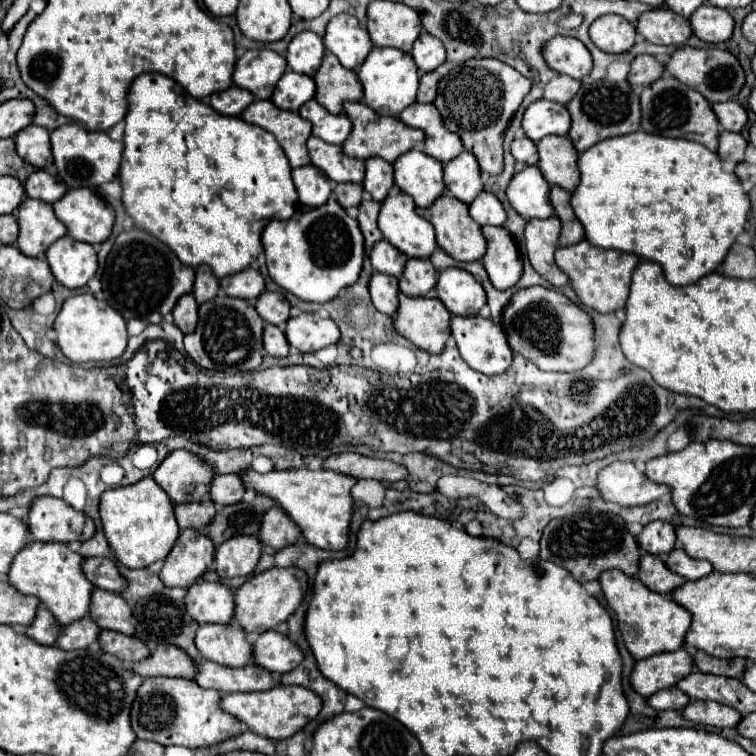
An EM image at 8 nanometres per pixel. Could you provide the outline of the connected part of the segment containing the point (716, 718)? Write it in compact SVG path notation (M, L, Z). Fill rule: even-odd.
M692 701L682 709L682 715L692 723L712 727L736 727L736 723L742 717L736 709L724 707L716 701Z

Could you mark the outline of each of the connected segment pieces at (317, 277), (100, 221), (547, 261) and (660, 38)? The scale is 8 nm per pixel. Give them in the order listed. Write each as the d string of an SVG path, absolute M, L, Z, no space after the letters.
M334 195L322 207L300 207L288 221L270 221L262 245L270 277L302 301L332 301L340 289L356 283L362 271L364 237L356 219L348 217Z
M90 187L70 189L54 203L54 213L66 225L72 239L90 245L104 243L110 237L116 219L112 205L104 197L100 199Z
M556 215L548 219L532 219L526 225L526 249L532 267L554 287L564 287L568 283L568 275L554 263L558 235L560 219L556 219Z
M668 7L650 9L640 15L636 23L636 31L650 43L656 45L684 45L692 37L690 21L682 15L676 15Z

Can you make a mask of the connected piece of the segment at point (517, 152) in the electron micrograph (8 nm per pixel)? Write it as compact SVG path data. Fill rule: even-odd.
M528 137L512 141L512 155L516 161L520 161L524 165L536 165L538 163L536 143L532 143L532 139L528 139Z

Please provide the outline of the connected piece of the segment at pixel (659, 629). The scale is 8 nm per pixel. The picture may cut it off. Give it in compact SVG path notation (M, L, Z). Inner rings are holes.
M618 569L604 571L598 577L598 581L600 581L602 593L604 593L610 609L616 613L624 645L636 661L640 661L648 655L676 651L684 645L684 635L690 629L692 617L684 607L674 603L674 599L670 595L654 593L648 587L644 587L636 577L628 577L624 573L620 573Z

